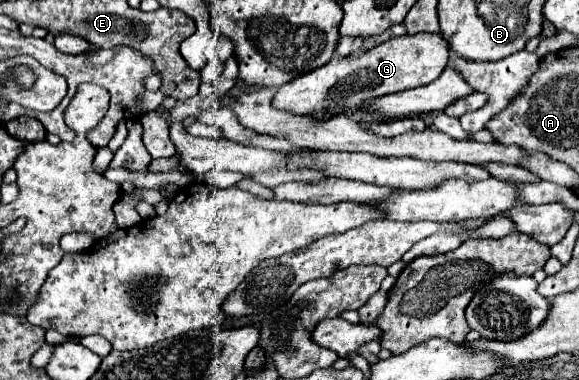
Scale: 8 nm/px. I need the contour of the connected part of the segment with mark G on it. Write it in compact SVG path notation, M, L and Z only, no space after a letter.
M416 33L394 37L372 51L354 57L334 57L328 65L304 73L290 83L282 85L274 97L274 107L292 113L310 113L316 119L328 119L332 115L344 115L350 109L358 109L374 97L398 93L432 83L448 65L450 47L438 33Z

